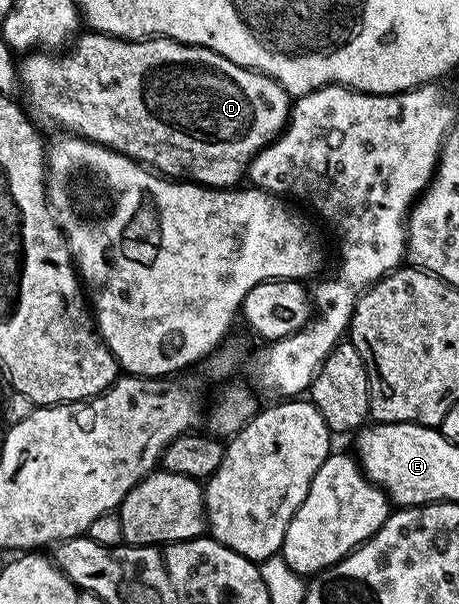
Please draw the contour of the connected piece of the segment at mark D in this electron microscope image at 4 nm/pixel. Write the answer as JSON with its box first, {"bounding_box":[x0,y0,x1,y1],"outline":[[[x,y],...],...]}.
{"bounding_box":[17,31,292,189],"outline":[[[83,31],[74,38],[73,44],[62,55],[52,55],[47,51],[31,51],[24,57],[27,58],[24,61],[22,58],[17,65],[19,84],[22,92],[27,92],[28,102],[26,101],[26,104],[29,109],[29,104],[31,104],[30,112],[40,122],[43,120],[51,125],[60,125],[63,128],[60,130],[76,137],[84,137],[87,141],[104,145],[106,149],[112,149],[121,155],[131,157],[140,165],[145,165],[148,169],[168,179],[190,179],[194,184],[206,185],[209,189],[229,189],[238,186],[242,182],[239,180],[244,180],[246,171],[251,166],[251,160],[283,132],[284,127],[287,126],[287,119],[291,116],[292,98],[269,75],[258,73],[256,69],[241,67],[233,63],[233,59],[225,59],[225,55],[217,55],[217,51],[209,51],[209,47],[186,45],[180,41],[174,41],[172,37],[124,39],[110,37],[108,33]]]}

